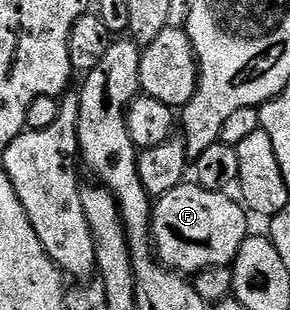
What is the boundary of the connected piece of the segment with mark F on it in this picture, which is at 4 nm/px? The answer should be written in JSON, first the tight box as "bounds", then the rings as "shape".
{"bounds":[151,181,251,277],"shape":[[[193,181],[180,183],[175,189],[171,189],[171,193],[160,196],[151,207],[151,243],[156,258],[169,270],[186,277],[192,277],[203,269],[230,266],[245,239],[251,235],[248,218],[250,216],[246,208],[230,195],[208,191]]]}

